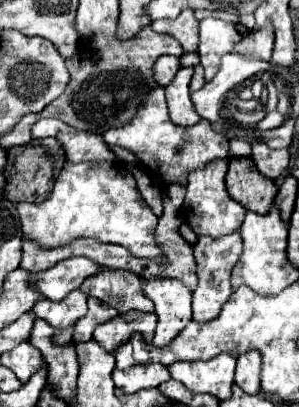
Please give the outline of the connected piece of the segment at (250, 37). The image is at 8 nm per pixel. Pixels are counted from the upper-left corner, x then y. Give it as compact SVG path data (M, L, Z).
M270 24L250 30L234 48L234 52L240 54L250 54L256 58L270 58L272 56L272 48L274 48L274 28Z

